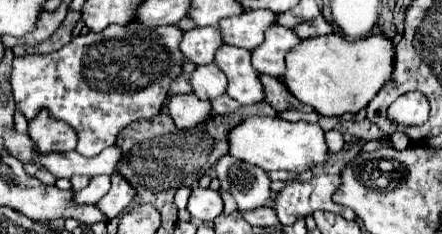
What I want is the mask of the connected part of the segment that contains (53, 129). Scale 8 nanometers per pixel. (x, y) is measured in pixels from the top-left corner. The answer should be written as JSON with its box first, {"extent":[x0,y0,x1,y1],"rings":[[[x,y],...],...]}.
{"extent":[29,111,77,153],"rings":[[[47,111],[35,115],[29,121],[29,137],[43,153],[49,151],[73,151],[77,147],[77,133],[65,121],[57,121]]]}

